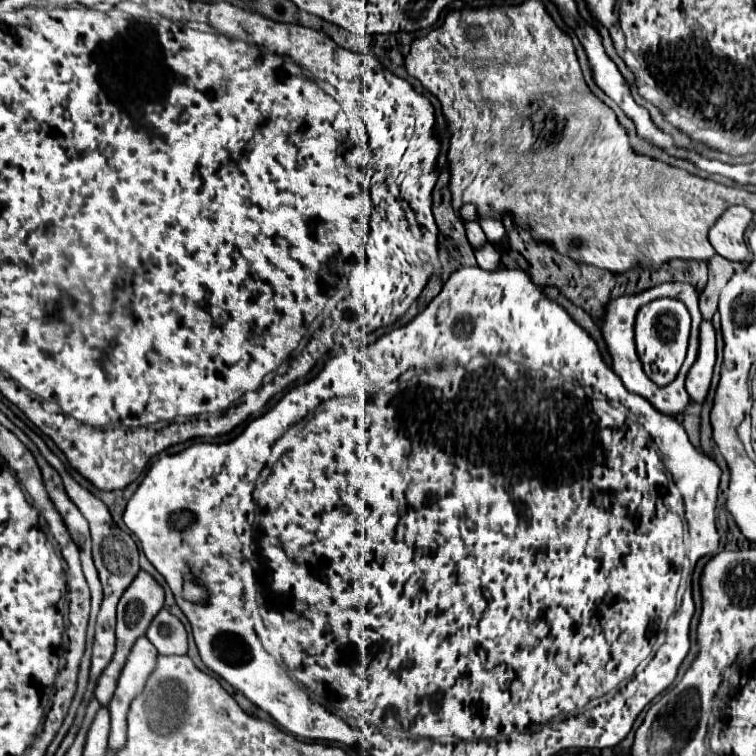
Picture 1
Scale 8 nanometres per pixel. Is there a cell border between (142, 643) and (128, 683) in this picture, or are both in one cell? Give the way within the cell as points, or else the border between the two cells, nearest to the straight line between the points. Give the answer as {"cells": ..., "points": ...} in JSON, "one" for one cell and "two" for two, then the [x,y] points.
{"cells":"one","points":[[138,663]]}

